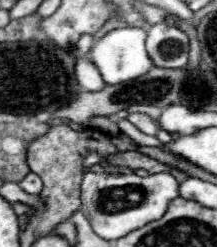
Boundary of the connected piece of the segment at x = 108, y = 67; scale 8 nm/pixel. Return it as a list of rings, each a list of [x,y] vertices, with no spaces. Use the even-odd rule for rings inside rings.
[[[125,26],[125,28],[111,30],[103,38],[93,42],[89,60],[95,64],[95,68],[99,70],[99,74],[103,76],[103,80],[107,84],[121,84],[121,82],[135,80],[135,78],[147,74],[149,68],[153,66],[147,50],[145,50],[145,38],[147,38],[147,32],[143,28]]]

